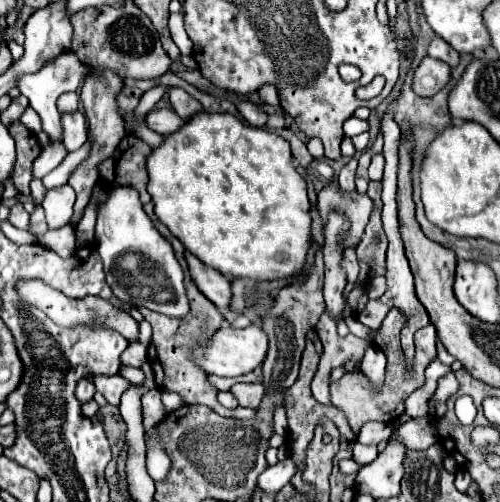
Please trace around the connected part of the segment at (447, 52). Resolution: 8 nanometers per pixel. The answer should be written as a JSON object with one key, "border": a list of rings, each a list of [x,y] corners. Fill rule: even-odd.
{"border":[[[435,36],[435,38],[429,42],[427,54],[429,54],[431,58],[437,58],[437,60],[447,62],[451,68],[455,68],[455,66],[459,64],[459,52],[455,52],[455,50],[453,50],[443,38],[439,38],[439,36]]]}

